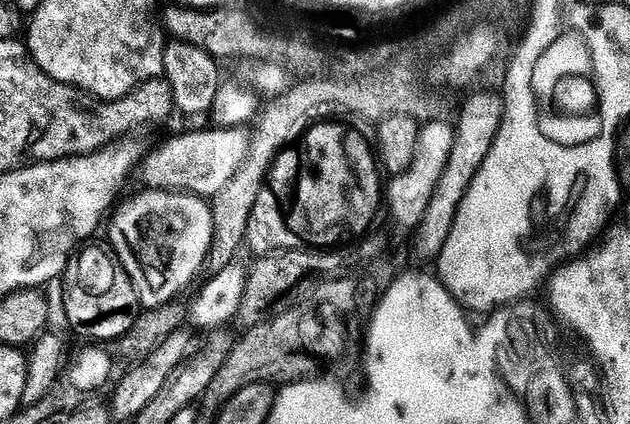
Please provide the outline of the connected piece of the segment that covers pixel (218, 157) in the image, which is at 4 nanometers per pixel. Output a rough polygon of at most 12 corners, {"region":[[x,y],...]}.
{"region":[[243,126],[180,135],[142,165],[152,189],[222,194],[246,163]]}

